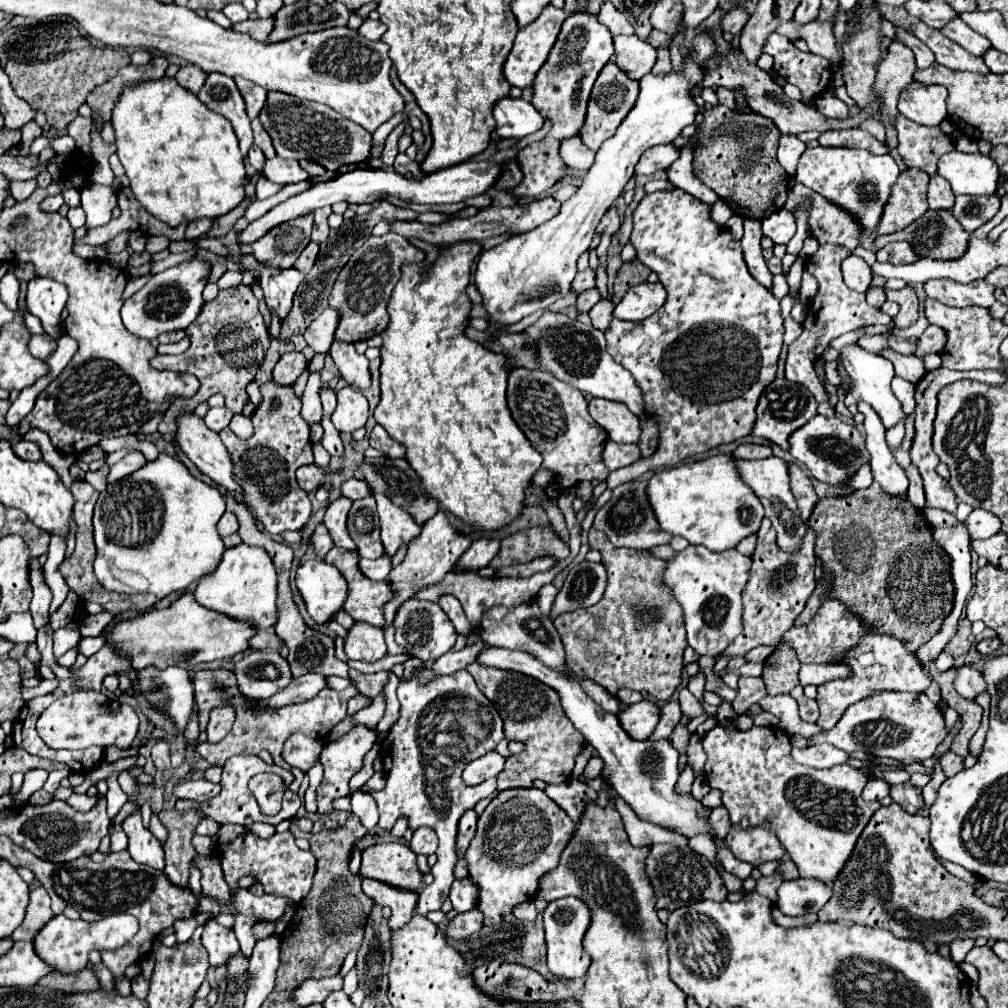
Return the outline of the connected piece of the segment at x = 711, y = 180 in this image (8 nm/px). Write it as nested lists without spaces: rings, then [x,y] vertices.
[[[716,105],[704,111],[696,137],[698,143],[692,159],[694,175],[726,201],[736,215],[764,219],[776,209],[782,209],[790,177],[776,159],[780,131],[768,117],[758,113],[736,113]]]

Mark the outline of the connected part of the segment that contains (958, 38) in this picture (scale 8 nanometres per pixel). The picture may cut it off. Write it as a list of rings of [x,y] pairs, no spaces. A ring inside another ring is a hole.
[[[962,19],[960,21],[952,21],[952,25],[946,25],[942,29],[942,33],[956,41],[958,45],[962,45],[964,49],[968,49],[972,55],[982,57],[988,49],[990,49],[990,41],[986,37],[982,37],[980,33],[976,33],[974,29],[970,29]]]

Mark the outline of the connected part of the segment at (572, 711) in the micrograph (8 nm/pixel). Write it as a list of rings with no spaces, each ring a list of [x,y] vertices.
[[[488,647],[484,653],[480,653],[478,663],[482,665],[494,665],[496,669],[508,669],[508,671],[518,671],[524,675],[530,675],[544,685],[552,687],[562,701],[564,713],[572,721],[572,725],[582,733],[588,745],[592,745],[598,755],[604,761],[602,777],[608,777],[614,791],[646,821],[660,825],[664,829],[676,831],[680,835],[686,835],[692,839],[698,833],[712,835],[708,829],[706,819],[700,817],[700,811],[704,805],[692,795],[678,795],[674,791],[674,785],[678,781],[678,751],[664,739],[664,741],[636,741],[624,733],[624,729],[618,723],[618,717],[612,713],[606,713],[600,709],[600,705],[594,703],[592,697],[586,695],[580,683],[568,679],[564,673],[556,669],[548,669],[542,665],[536,657],[524,653],[524,651],[514,651],[514,649],[500,649],[500,647]]]

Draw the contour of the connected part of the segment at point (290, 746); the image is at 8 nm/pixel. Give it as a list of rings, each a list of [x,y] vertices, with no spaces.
[[[295,733],[284,743],[282,751],[284,761],[288,761],[290,767],[298,767],[300,771],[308,773],[308,769],[316,763],[316,757],[322,752],[322,745],[318,740]]]

